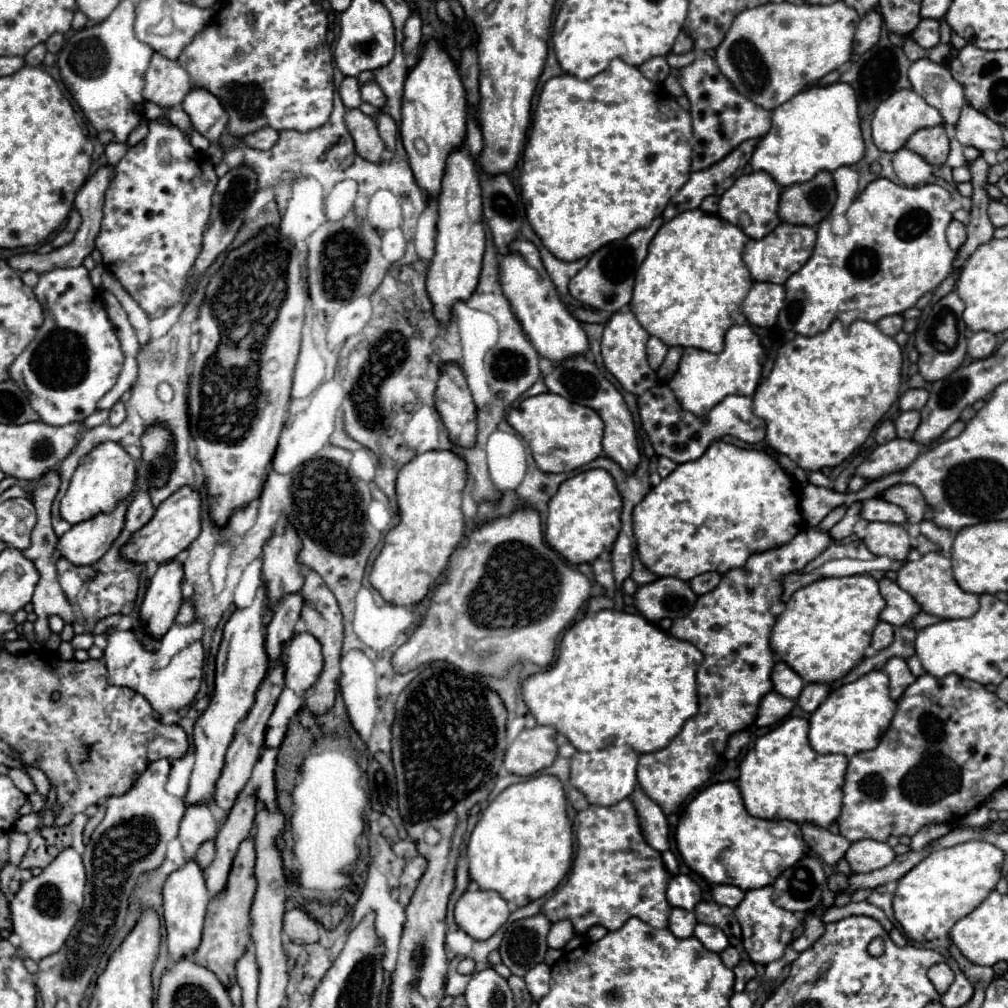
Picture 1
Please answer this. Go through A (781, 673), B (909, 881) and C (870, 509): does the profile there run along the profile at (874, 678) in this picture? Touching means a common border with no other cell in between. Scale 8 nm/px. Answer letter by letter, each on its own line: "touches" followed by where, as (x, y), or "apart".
A: apart
B: apart
C: apart

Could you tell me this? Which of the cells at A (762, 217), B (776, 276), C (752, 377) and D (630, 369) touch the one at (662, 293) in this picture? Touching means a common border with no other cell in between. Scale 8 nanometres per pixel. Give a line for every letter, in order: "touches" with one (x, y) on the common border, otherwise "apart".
A: touches (733, 224)
B: touches (745, 262)
C: touches (708, 350)
D: touches (639, 322)

